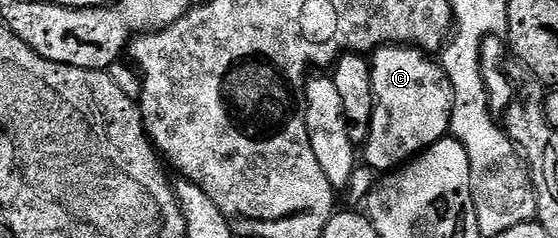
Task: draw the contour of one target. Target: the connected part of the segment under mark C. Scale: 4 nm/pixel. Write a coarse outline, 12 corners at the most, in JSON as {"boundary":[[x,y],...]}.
{"boundary":[[415,46],[371,54],[364,165],[404,167],[450,133],[453,89]]}

